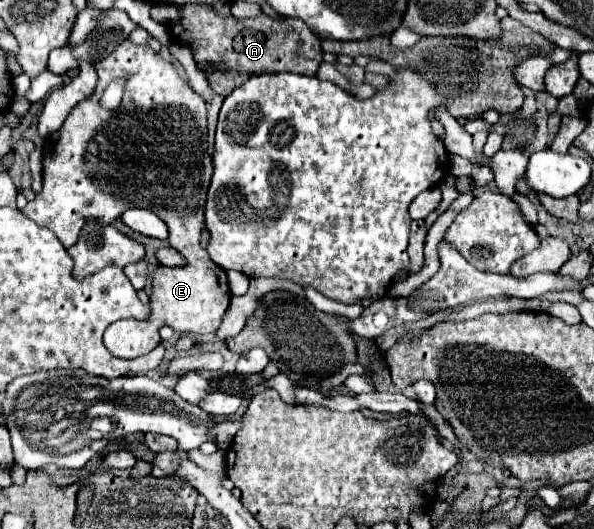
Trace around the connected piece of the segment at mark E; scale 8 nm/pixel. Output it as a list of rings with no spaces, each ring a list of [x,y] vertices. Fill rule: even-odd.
[[[127,39],[127,41],[123,41],[109,57],[105,57],[105,59],[93,63],[93,67],[95,67],[95,71],[99,73],[97,89],[95,89],[95,93],[93,93],[87,101],[79,103],[79,107],[75,107],[75,109],[67,115],[67,119],[65,119],[65,123],[61,125],[59,131],[51,133],[51,135],[45,139],[45,151],[43,151],[43,191],[35,197],[35,201],[29,201],[29,203],[27,203],[27,207],[23,209],[23,213],[25,213],[29,219],[33,219],[37,225],[51,229],[51,231],[55,233],[55,237],[61,239],[61,243],[63,243],[65,247],[71,247],[71,245],[77,243],[79,231],[83,229],[85,223],[89,223],[89,221],[111,223],[113,219],[121,217],[121,213],[123,213],[125,209],[131,209],[131,207],[149,209],[149,211],[153,211],[155,215],[159,215],[159,217],[167,223],[167,227],[169,227],[169,243],[171,243],[173,249],[177,249],[177,251],[185,257],[185,265],[183,265],[183,267],[157,267],[157,269],[151,273],[151,281],[153,281],[153,287],[151,287],[153,291],[151,291],[151,295],[149,295],[149,311],[151,311],[151,315],[149,315],[147,319],[143,319],[143,321],[139,321],[139,319],[117,321],[117,323],[113,323],[111,327],[107,327],[105,337],[103,337],[103,339],[105,339],[105,347],[107,347],[113,355],[123,357],[123,359],[133,359],[133,357],[139,357],[139,355],[149,353],[151,349],[155,349],[155,347],[159,345],[159,329],[161,329],[163,325],[173,327],[177,333],[191,333],[191,335],[209,335],[209,333],[215,333],[215,331],[219,329],[219,325],[221,325],[221,319],[223,319],[227,307],[229,307],[229,285],[227,285],[227,275],[225,275],[225,271],[223,271],[219,265],[215,265],[215,263],[209,259],[207,251],[203,251],[203,247],[201,247],[201,231],[203,231],[203,227],[205,227],[205,197],[207,197],[209,181],[211,181],[211,175],[213,175],[213,161],[211,161],[211,155],[207,153],[207,111],[205,111],[205,101],[203,101],[203,97],[197,95],[197,93],[189,87],[189,83],[185,83],[185,81],[179,77],[177,69],[175,69],[171,63],[163,61],[161,55],[157,55],[149,45],[143,45],[143,47],[141,47],[141,45],[135,45],[135,43],[131,43],[131,41]],[[109,77],[127,79],[127,81],[125,81],[125,93],[123,93],[121,105],[119,105],[117,109],[111,109],[111,111],[99,105],[99,99],[101,99],[103,91],[105,91],[107,85],[109,85]]]

